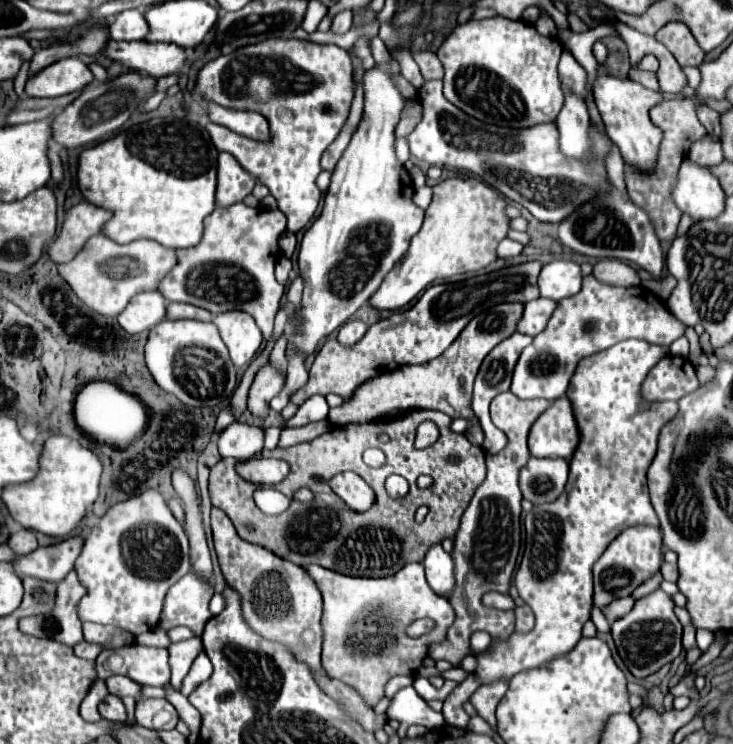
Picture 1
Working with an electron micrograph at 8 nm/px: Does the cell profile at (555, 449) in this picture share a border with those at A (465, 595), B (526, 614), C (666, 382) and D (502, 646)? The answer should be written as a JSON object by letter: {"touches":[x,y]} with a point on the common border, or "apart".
{"A":{"touches":[530,429]},"B":"apart","C":"apart","D":{"touches":[576,424]}}

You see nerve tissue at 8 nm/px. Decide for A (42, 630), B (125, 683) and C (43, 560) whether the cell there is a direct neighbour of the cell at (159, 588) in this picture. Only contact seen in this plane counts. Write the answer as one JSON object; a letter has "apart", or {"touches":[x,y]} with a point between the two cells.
{"A":{"touches":[82,597]},"B":"apart","C":{"touches":[80,551]}}

